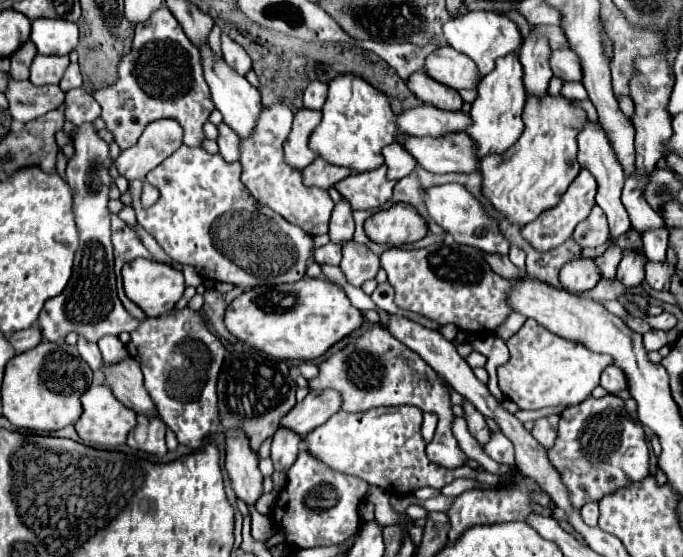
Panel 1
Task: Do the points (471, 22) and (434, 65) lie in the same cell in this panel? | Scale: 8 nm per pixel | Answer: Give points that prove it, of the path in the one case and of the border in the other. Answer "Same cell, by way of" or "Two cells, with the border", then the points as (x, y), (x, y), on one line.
Two cells, with the border (445, 44), (469, 56), (477, 65), (480, 79)

